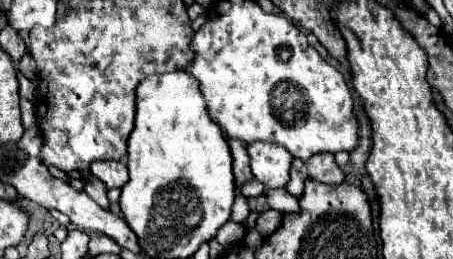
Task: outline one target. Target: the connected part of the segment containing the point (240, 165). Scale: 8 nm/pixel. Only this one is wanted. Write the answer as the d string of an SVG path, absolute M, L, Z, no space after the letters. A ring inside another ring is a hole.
M230 140L230 150L232 150L232 158L234 158L236 188L238 188L238 192L240 192L242 186L254 178L254 176L252 176L252 170L250 170L250 158L248 158L248 154L246 154L246 148L244 148L238 140Z

